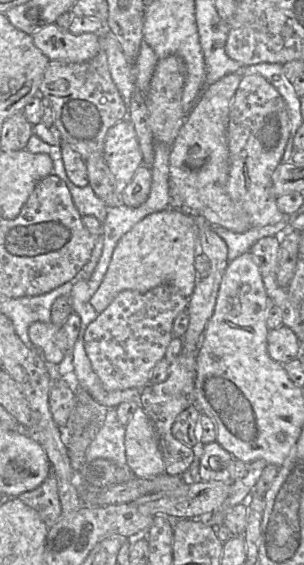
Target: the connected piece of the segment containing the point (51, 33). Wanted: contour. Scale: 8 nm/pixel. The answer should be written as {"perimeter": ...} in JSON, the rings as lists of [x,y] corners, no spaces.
{"perimeter":[[[55,23],[42,27],[31,36],[35,46],[50,61],[83,63],[95,57],[101,49],[101,36],[97,33],[75,35]]]}

